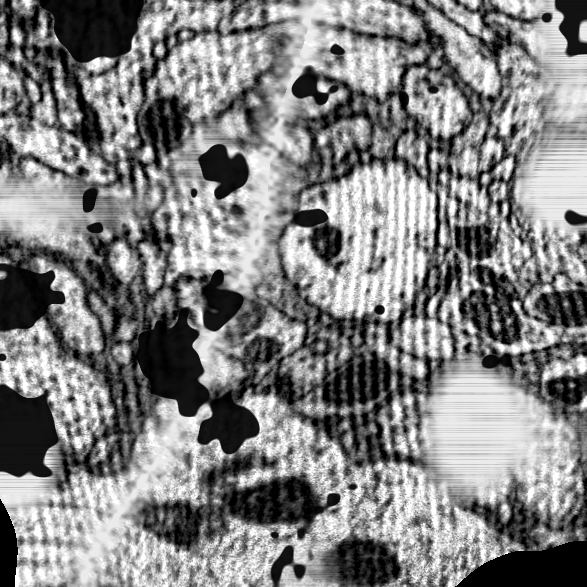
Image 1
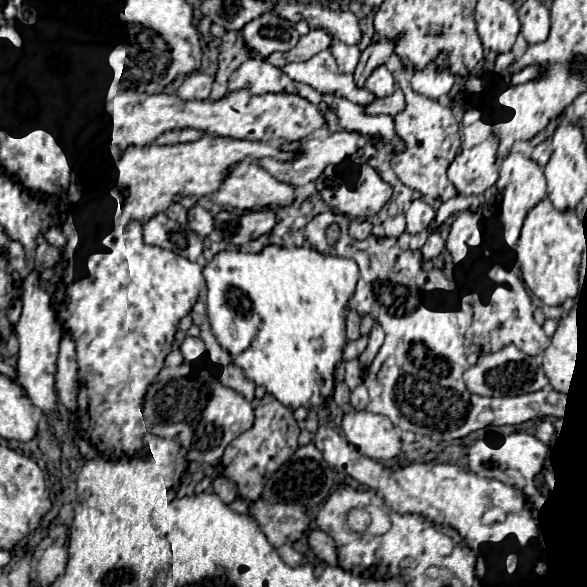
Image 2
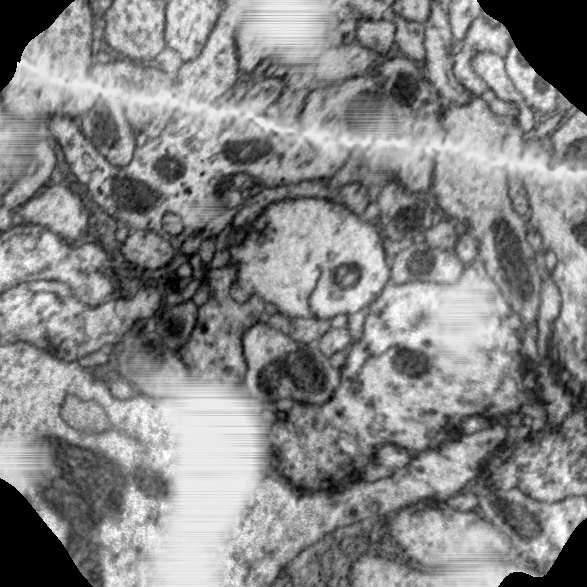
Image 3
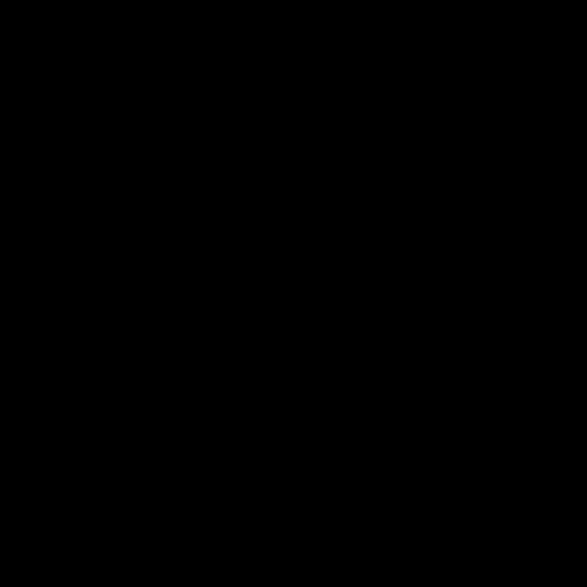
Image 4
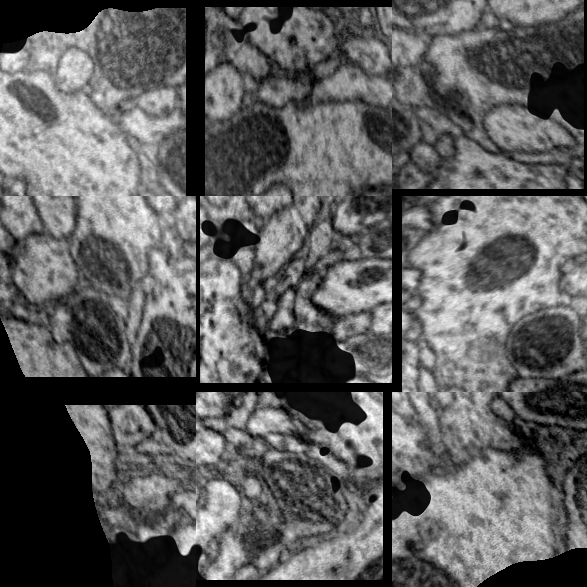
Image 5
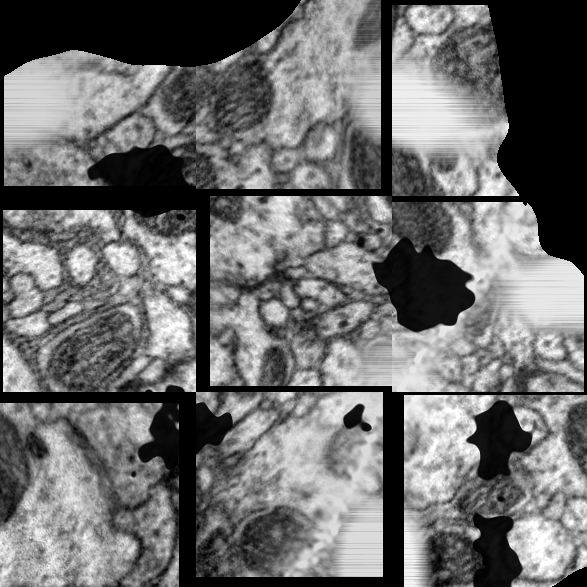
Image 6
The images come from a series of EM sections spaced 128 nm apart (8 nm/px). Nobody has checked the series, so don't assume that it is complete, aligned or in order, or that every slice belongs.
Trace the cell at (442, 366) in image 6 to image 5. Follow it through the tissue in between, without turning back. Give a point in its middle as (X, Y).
(412, 181)

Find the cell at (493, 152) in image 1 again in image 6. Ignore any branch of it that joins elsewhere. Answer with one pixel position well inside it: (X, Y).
(310, 181)

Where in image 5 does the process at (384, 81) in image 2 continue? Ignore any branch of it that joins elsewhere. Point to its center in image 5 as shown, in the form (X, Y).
(221, 94)

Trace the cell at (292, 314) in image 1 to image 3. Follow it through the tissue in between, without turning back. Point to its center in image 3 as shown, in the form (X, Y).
(303, 332)

